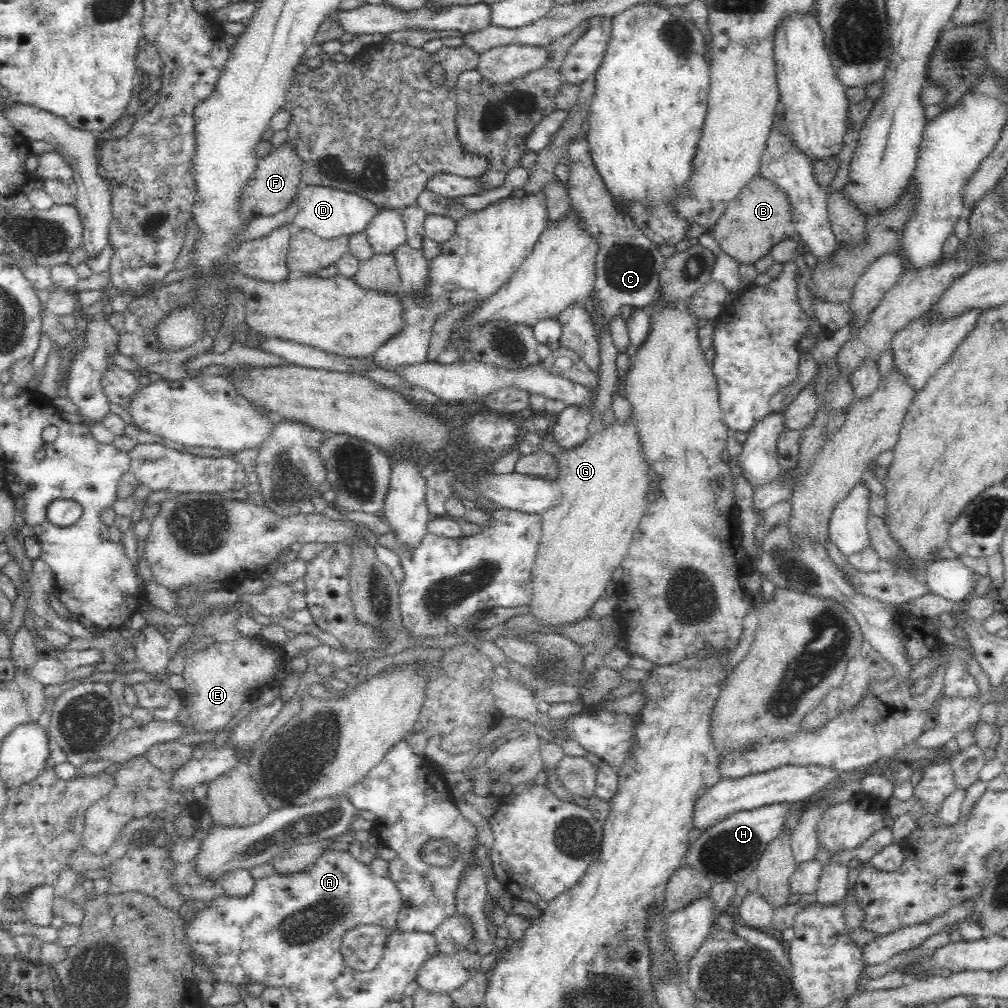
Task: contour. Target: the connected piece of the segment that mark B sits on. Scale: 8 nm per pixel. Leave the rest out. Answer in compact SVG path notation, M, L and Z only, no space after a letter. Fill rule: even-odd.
M756 175L735 200L727 205L726 211L712 226L712 234L720 248L739 264L754 263L766 256L771 248L791 235L791 205L788 196L772 181Z

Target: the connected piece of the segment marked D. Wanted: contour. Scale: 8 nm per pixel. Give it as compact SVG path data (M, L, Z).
M305 185L297 194L298 213L292 224L295 229L306 229L323 239L331 239L344 235L353 235L365 230L374 216L380 214L384 207L376 207L368 199L346 192L339 188Z

